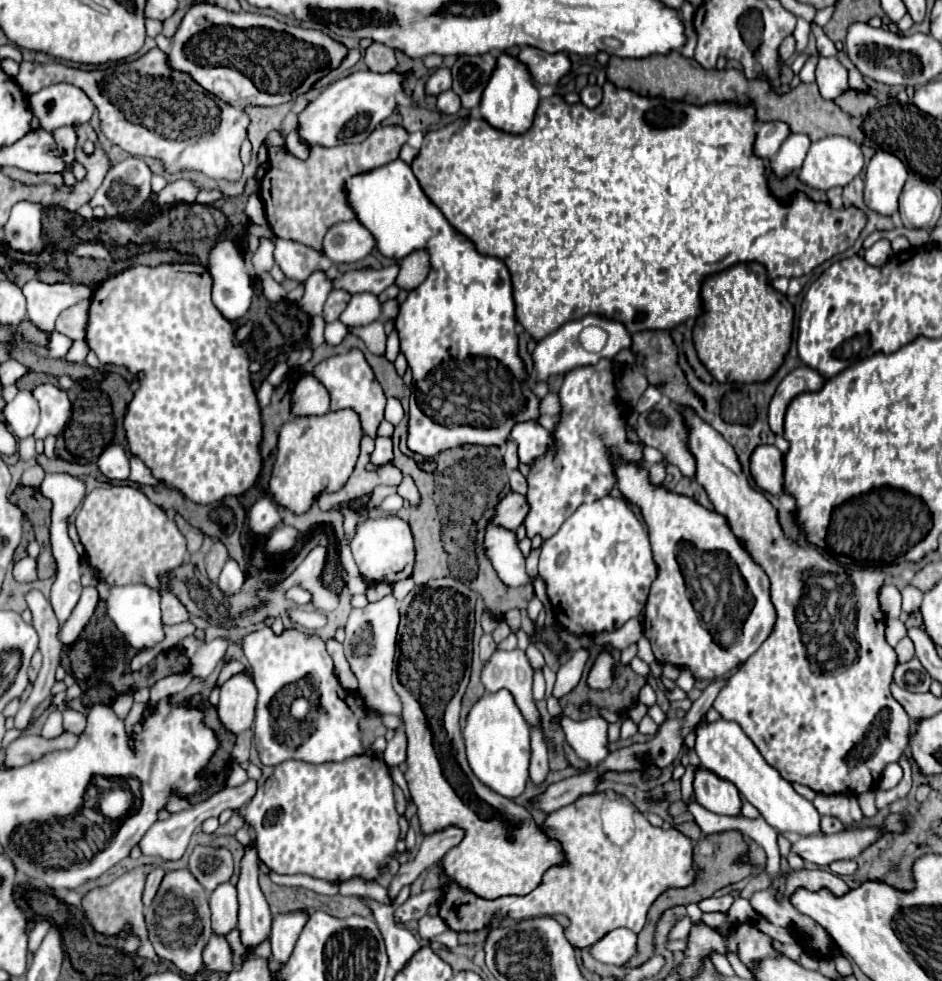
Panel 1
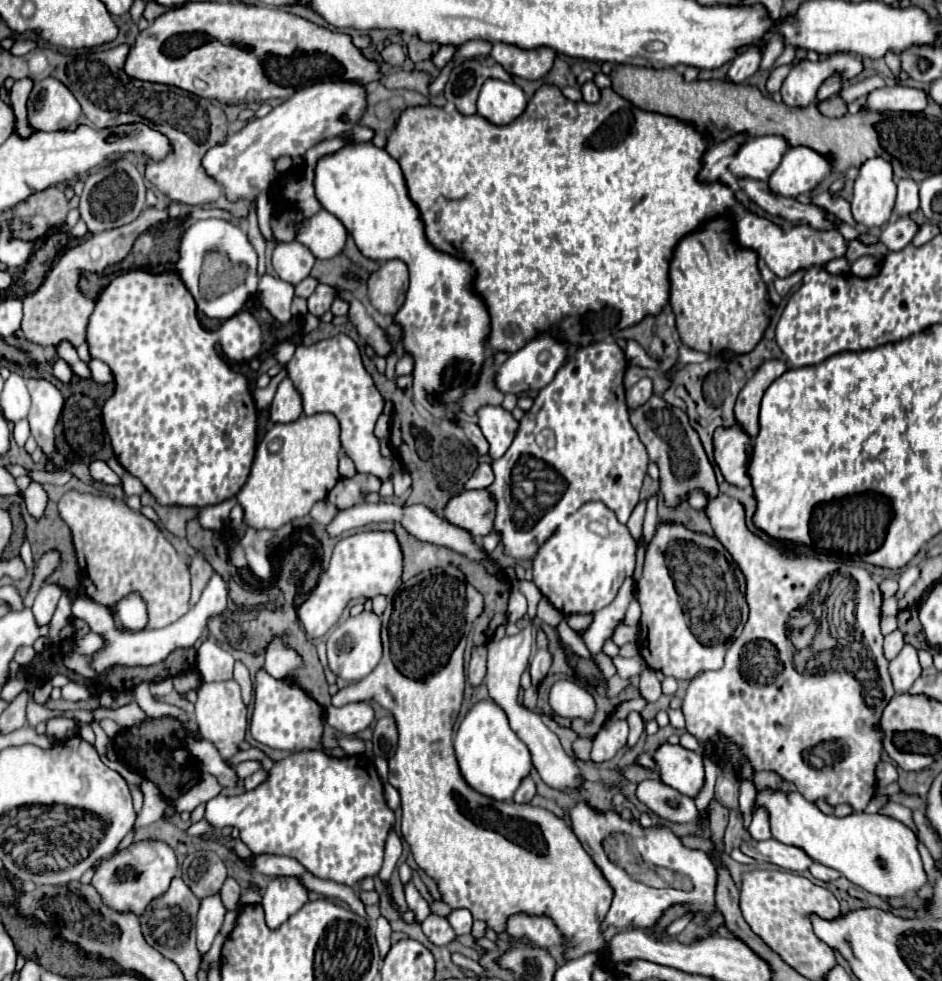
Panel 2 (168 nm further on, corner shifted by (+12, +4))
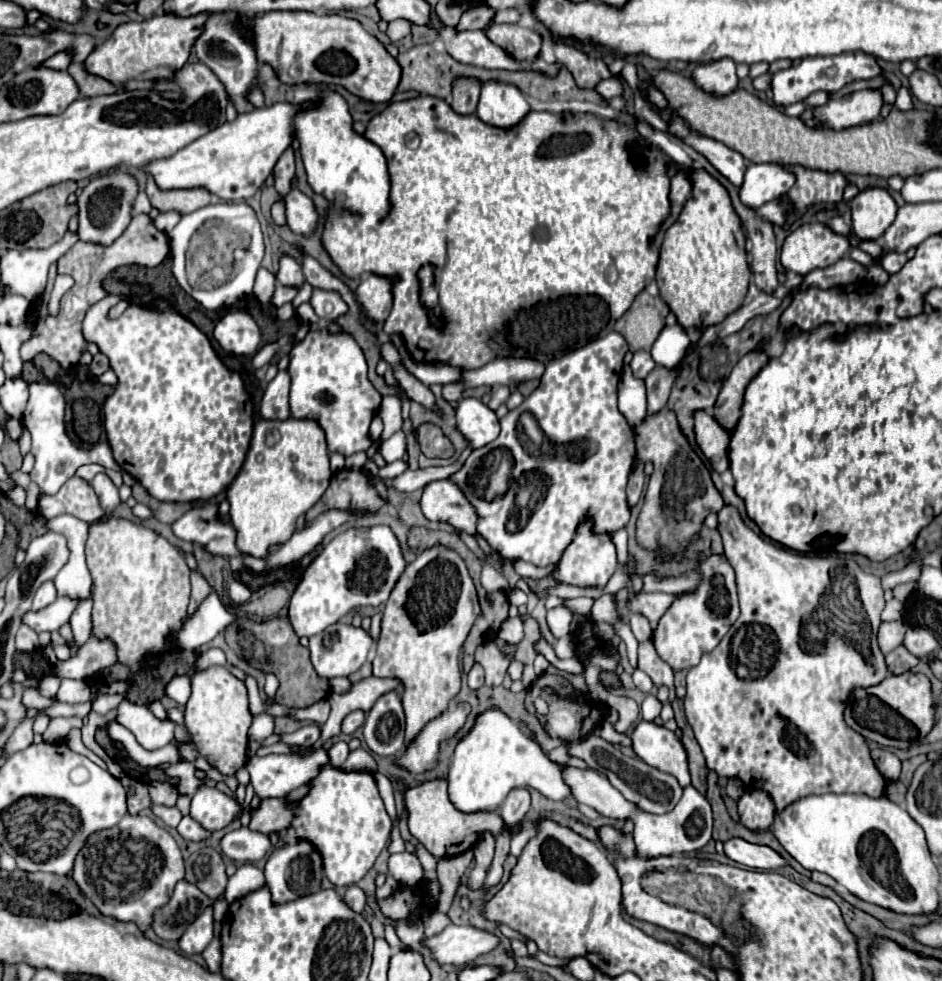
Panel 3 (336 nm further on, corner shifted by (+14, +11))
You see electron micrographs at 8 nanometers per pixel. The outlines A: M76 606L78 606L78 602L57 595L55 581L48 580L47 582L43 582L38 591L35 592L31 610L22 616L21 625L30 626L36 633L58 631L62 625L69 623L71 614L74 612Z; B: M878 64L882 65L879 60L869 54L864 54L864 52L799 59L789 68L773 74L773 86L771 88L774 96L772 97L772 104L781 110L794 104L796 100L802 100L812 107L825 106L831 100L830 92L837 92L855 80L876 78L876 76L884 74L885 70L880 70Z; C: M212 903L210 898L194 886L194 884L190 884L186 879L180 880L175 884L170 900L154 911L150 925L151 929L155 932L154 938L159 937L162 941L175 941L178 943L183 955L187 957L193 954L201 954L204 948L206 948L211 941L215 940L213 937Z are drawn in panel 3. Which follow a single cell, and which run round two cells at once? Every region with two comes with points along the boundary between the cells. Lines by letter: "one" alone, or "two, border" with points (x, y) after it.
A: two, border (57, 595), (48, 605), (40, 609), (31, 610)
B: two, border (828, 93), (818, 89), (802, 100)
C: two, border (210, 906), (205, 907), (185, 928), (178, 942)

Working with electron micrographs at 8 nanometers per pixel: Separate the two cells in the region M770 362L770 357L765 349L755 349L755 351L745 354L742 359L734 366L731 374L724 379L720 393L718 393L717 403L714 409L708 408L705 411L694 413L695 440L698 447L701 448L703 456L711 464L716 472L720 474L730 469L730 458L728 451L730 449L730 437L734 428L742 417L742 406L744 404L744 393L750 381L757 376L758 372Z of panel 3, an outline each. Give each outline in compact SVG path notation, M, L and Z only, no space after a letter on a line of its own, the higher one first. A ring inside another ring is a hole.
M757 348L749 354L745 354L734 366L731 374L724 379L713 410L715 410L718 422L726 430L733 432L734 428L737 428L742 417L746 387L768 362L770 362L770 357L765 349Z
M712 408L694 413L695 440L701 448L703 456L711 464L716 472L720 474L730 469L731 431L722 427Z

